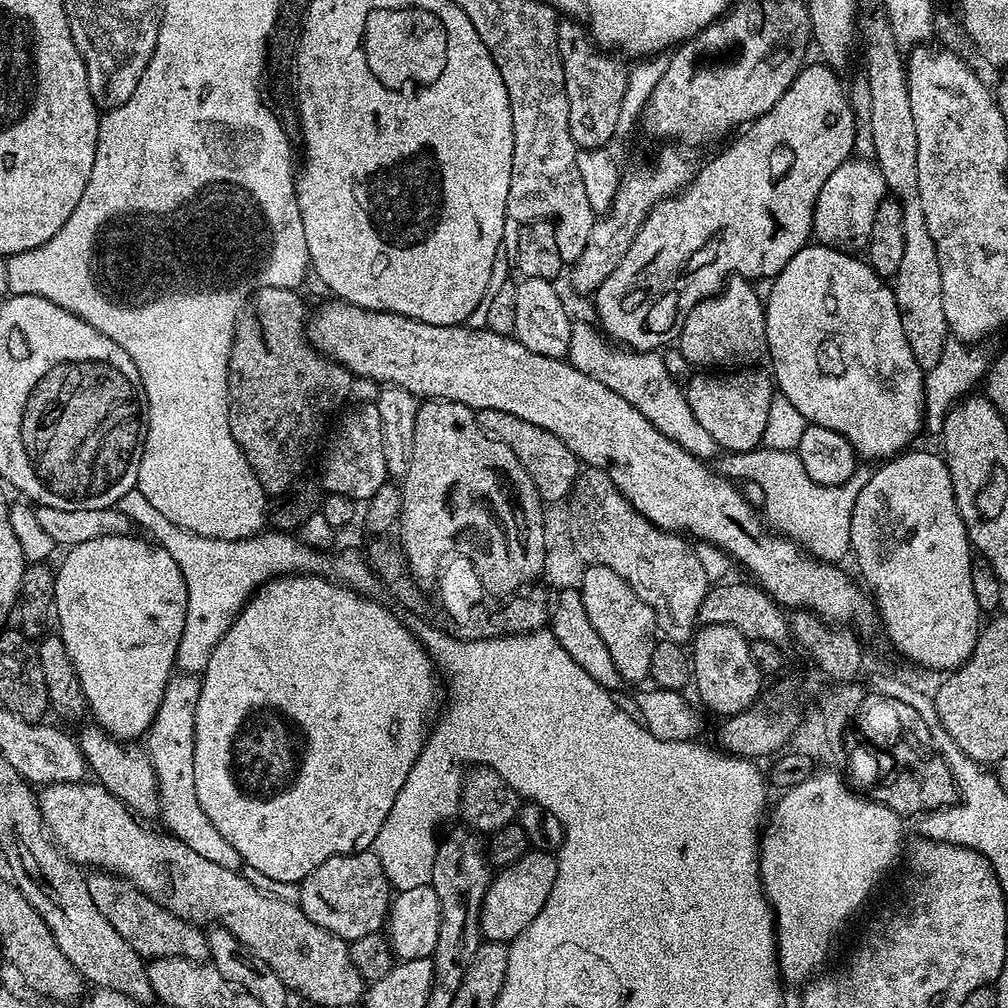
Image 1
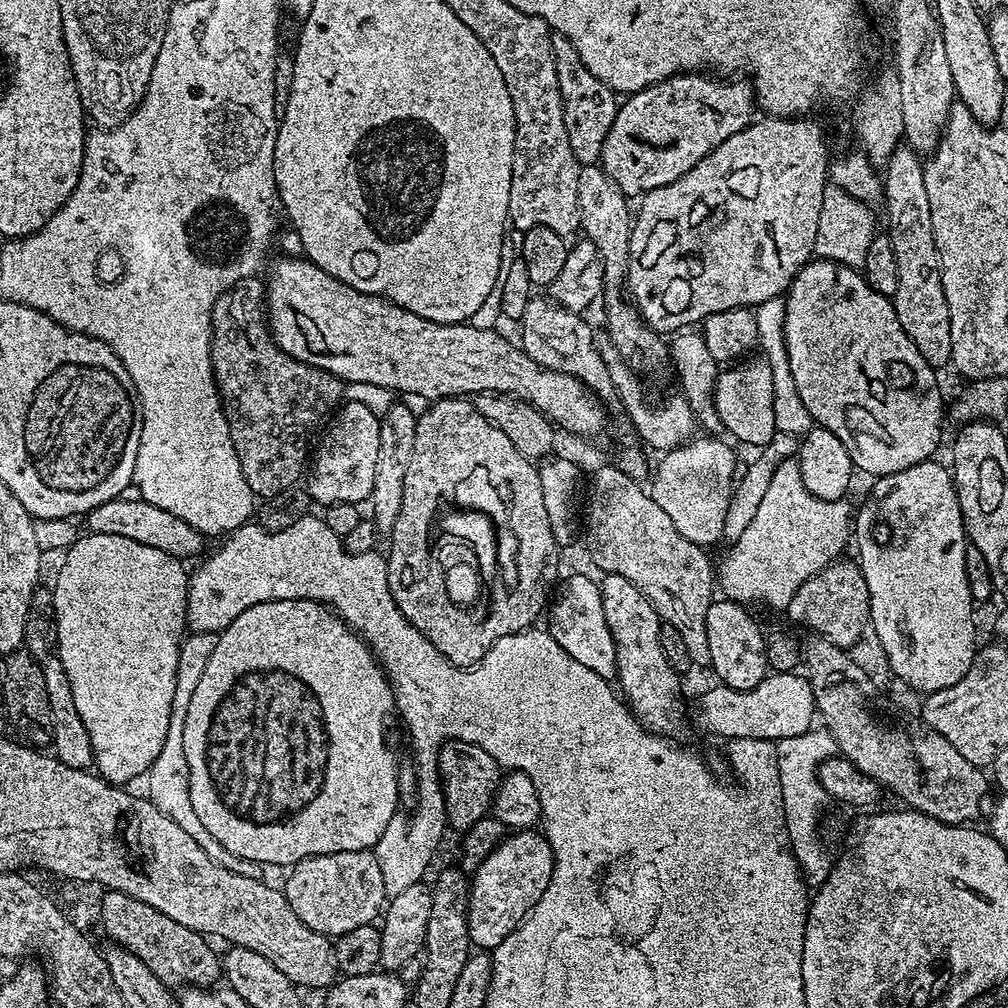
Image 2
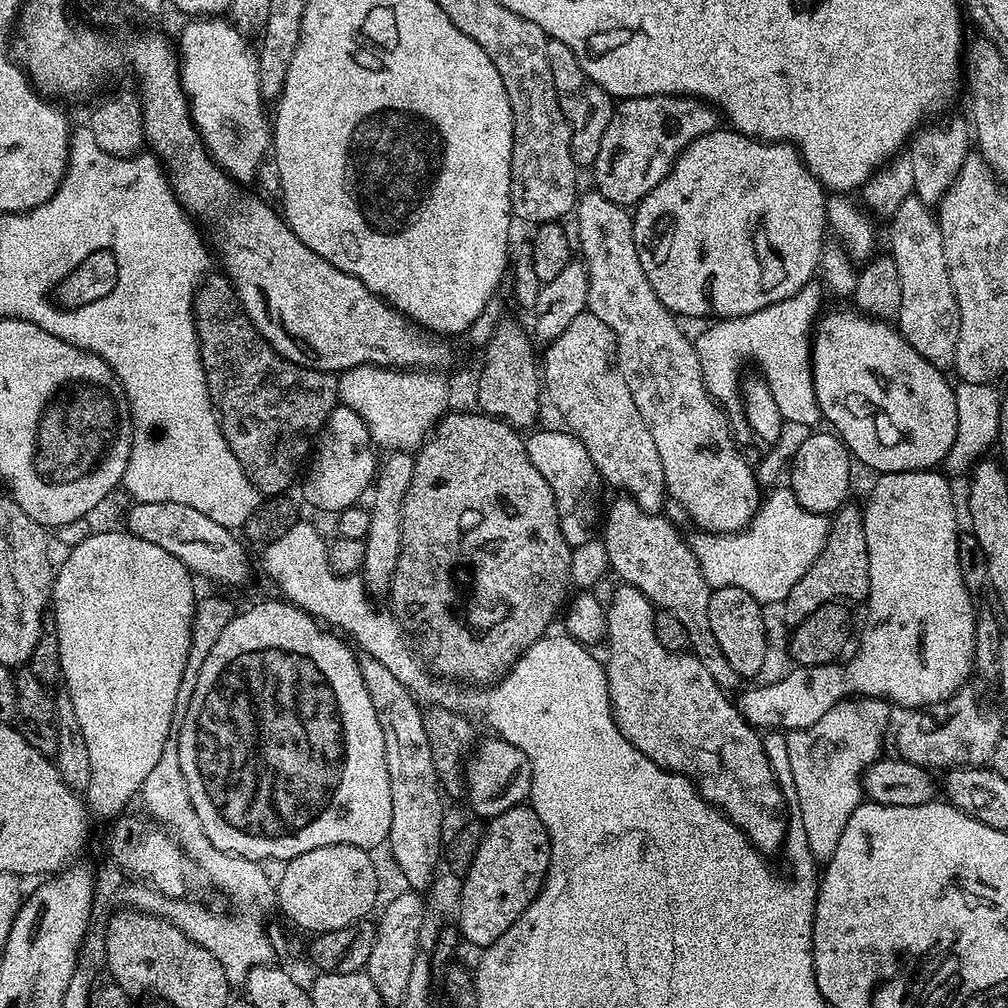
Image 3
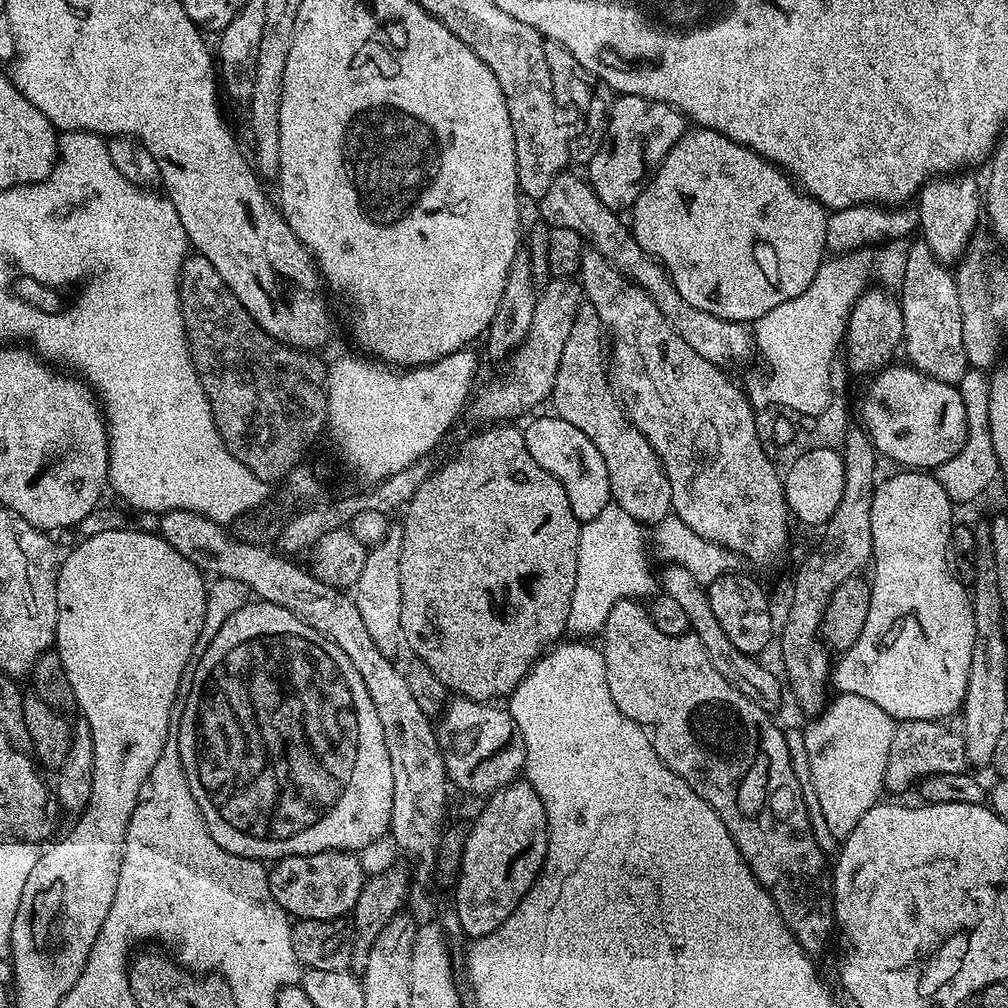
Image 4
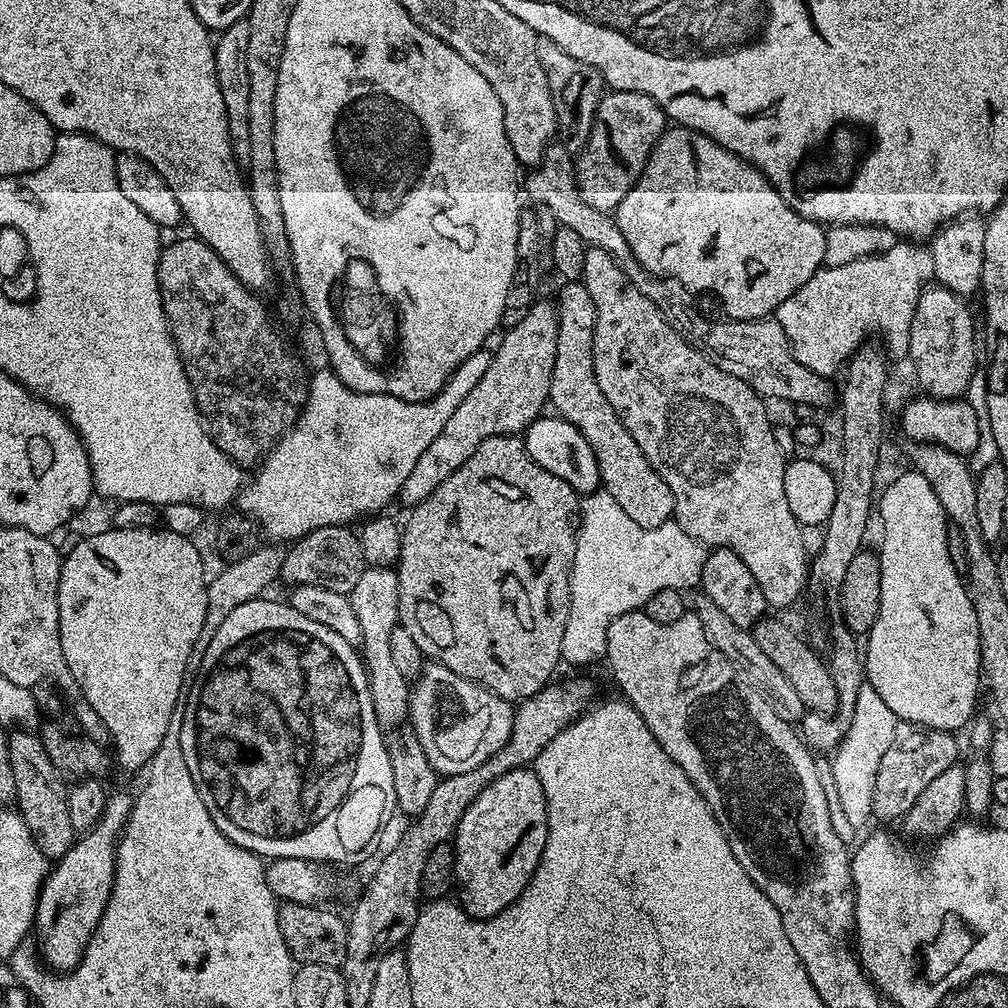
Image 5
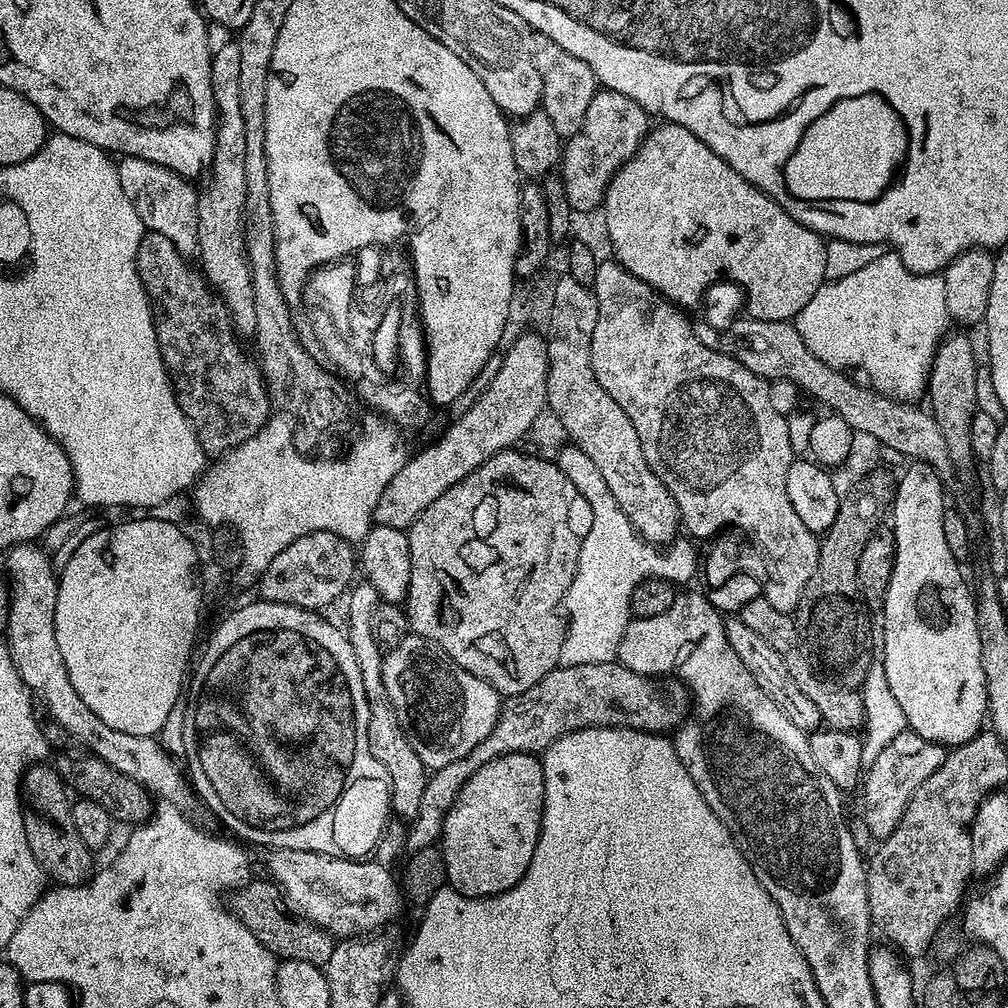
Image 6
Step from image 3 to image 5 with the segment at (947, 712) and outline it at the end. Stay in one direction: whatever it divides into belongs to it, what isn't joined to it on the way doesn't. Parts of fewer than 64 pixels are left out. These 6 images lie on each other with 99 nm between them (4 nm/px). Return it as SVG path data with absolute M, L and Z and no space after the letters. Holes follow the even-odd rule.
M907 722L896 729L894 742L890 742L890 750L882 754L882 762L878 766L878 778L874 778L874 806L872 815L878 821L899 821L918 802L918 794L942 774L942 770L950 770L956 763L956 755L960 748L956 745L957 737L951 732L943 732L937 728L922 728Z

